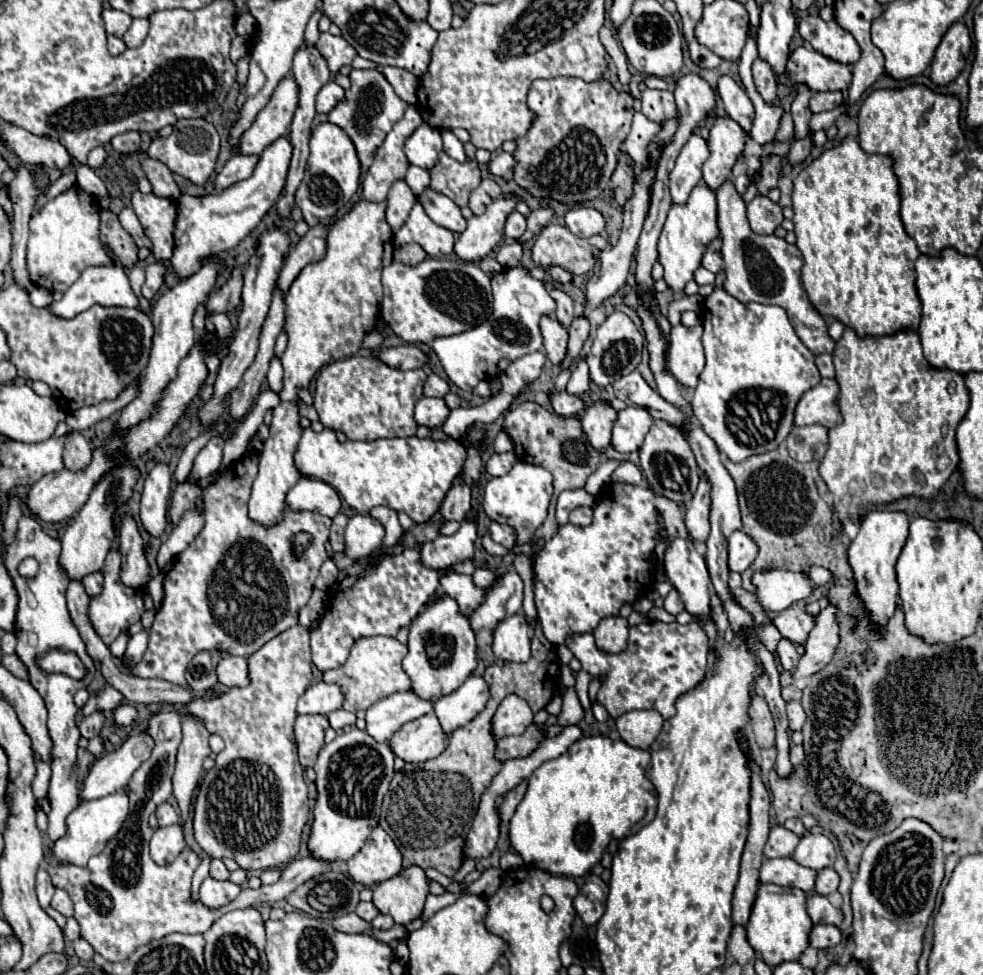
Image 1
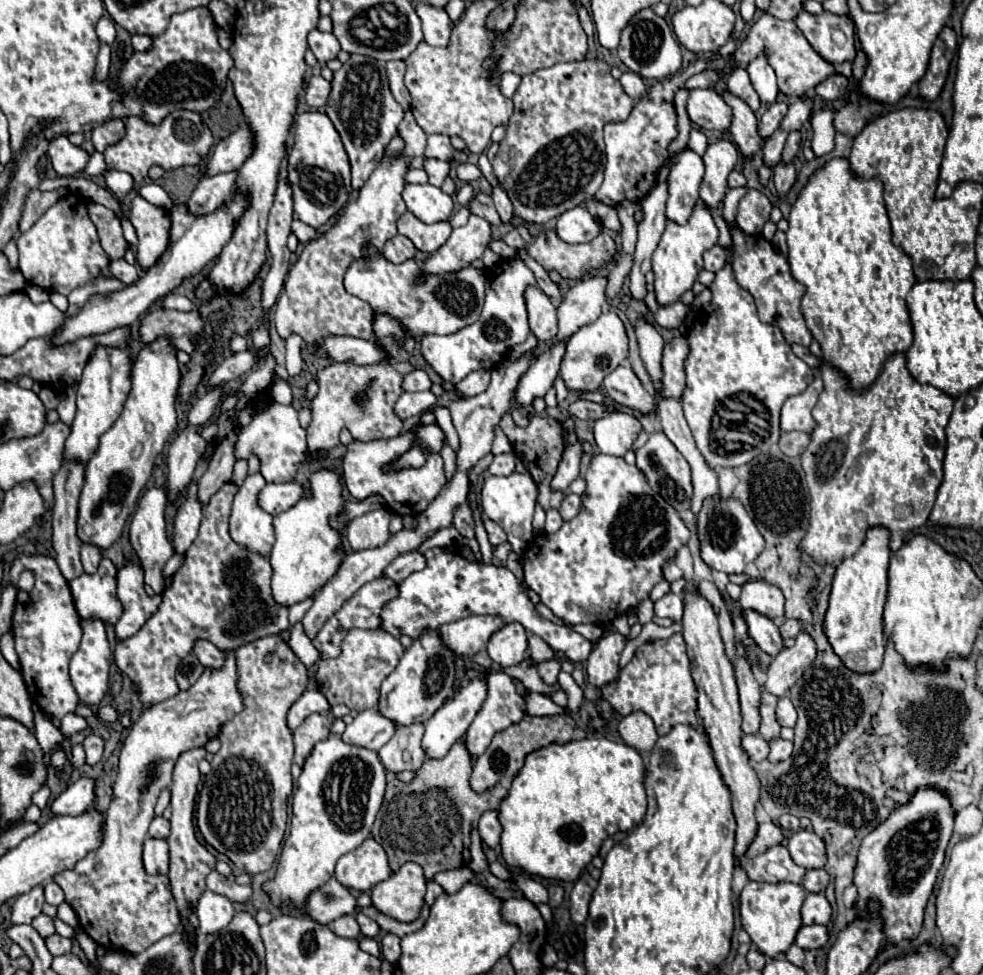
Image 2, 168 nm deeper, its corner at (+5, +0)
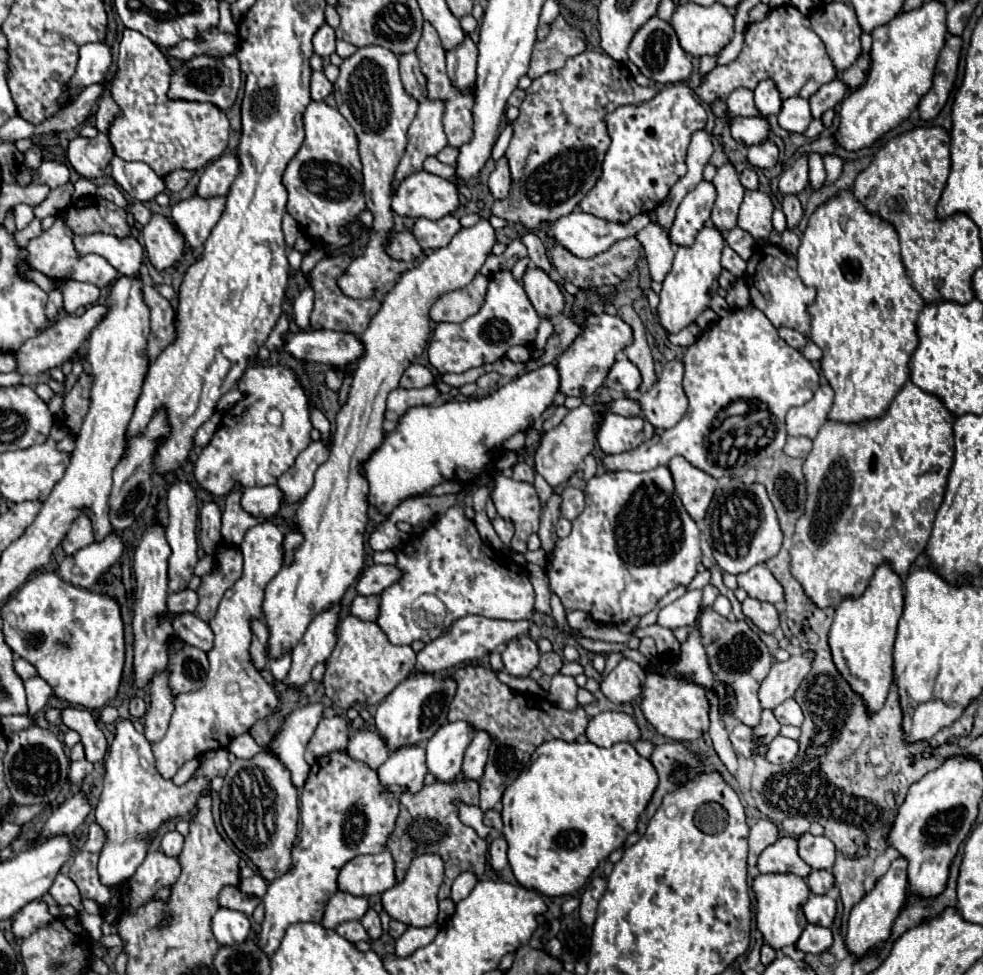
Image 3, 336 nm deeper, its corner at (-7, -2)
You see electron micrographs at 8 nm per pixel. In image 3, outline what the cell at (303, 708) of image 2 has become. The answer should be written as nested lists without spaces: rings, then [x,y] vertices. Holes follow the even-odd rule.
[[[306,703],[296,707],[282,723],[280,733],[270,743],[272,753],[292,771],[292,781],[300,789],[308,777],[308,763],[304,761],[304,749],[310,741],[318,721],[324,717],[324,703]]]

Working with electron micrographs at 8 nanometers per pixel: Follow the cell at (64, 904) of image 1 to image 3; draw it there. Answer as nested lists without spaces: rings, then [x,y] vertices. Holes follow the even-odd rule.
[[[62,873],[56,877],[54,885],[50,887],[50,895],[58,901],[60,907],[72,905],[72,907],[76,907],[78,911],[82,909],[82,899],[80,899],[78,887],[74,885],[74,881],[72,881],[70,877],[66,877],[66,875],[62,875]]]

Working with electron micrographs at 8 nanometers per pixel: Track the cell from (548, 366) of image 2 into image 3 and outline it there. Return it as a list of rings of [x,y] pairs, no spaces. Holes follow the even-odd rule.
[[[548,363],[504,383],[488,397],[410,409],[400,419],[396,431],[386,433],[384,443],[364,463],[364,473],[370,483],[368,501],[378,507],[380,513],[388,515],[394,505],[408,497],[422,495],[442,481],[452,479],[462,485],[474,483],[480,477],[482,465],[498,459],[500,451],[494,447],[516,431],[528,431],[554,401],[558,391],[558,367],[556,363]]]

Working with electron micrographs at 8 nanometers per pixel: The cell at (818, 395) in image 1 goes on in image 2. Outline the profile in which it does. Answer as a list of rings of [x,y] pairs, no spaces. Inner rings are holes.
[[[816,377],[804,393],[790,397],[784,405],[782,405],[782,413],[780,413],[780,429],[782,431],[804,431],[810,433],[816,423],[812,419],[812,409],[818,401],[818,395],[822,393],[822,379]]]

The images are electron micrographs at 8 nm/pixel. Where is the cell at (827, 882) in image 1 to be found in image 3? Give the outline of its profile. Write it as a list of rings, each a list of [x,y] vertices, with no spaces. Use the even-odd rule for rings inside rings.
[[[812,871],[806,881],[808,881],[812,893],[816,893],[816,895],[826,895],[836,885],[834,875],[830,871]]]

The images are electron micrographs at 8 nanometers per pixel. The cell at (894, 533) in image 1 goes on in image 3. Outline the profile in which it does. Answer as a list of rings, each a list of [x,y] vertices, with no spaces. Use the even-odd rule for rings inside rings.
[[[884,561],[876,567],[864,593],[860,597],[846,597],[834,613],[834,621],[828,633],[832,659],[842,677],[850,681],[852,689],[856,693],[862,693],[862,699],[866,701],[870,713],[876,713],[884,705],[888,689],[894,681],[892,645],[896,639],[896,625],[902,617],[902,609],[902,579],[892,569],[890,561]]]

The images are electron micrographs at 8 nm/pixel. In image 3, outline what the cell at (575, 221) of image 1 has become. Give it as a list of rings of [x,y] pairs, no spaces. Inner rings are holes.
[[[572,211],[570,215],[566,215],[566,217],[560,217],[558,221],[554,221],[552,225],[550,225],[550,231],[552,231],[552,235],[554,235],[554,239],[560,243],[560,245],[564,245],[570,253],[574,253],[576,257],[592,257],[592,255],[596,255],[596,253],[602,253],[602,251],[606,251],[614,241],[618,241],[618,239],[624,239],[624,237],[632,237],[632,235],[636,235],[642,227],[646,227],[650,223],[650,217],[648,217],[648,213],[638,213],[636,217],[632,217],[626,225],[622,225],[622,223],[610,223],[610,221],[606,221],[606,219],[598,219],[598,217],[594,217],[594,215],[590,215],[590,213],[584,213],[584,211]]]

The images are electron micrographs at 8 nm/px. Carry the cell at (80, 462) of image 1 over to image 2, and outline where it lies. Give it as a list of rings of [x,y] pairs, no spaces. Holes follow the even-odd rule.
[[[64,461],[62,469],[54,477],[54,509],[52,509],[52,547],[54,547],[54,559],[64,575],[66,581],[72,581],[74,577],[82,575],[82,563],[80,563],[80,539],[76,535],[76,521],[78,521],[78,499],[84,483],[84,467],[76,461]]]

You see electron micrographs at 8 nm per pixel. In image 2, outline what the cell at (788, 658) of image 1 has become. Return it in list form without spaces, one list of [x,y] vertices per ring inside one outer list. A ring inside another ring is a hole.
[[[744,609],[742,617],[748,625],[748,635],[758,643],[758,647],[762,651],[766,651],[768,655],[776,655],[784,649],[780,631],[772,623],[772,619],[768,619],[766,615],[762,615],[758,611],[750,611],[750,609]]]

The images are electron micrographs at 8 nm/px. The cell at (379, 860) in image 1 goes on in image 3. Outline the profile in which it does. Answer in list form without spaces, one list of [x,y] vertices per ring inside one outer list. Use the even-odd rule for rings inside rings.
[[[386,849],[376,855],[354,857],[340,869],[338,875],[338,889],[346,889],[348,893],[362,897],[384,893],[394,885],[394,859]]]

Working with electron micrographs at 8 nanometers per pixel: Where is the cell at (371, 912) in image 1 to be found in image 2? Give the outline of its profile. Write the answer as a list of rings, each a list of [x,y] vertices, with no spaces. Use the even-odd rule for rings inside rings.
[[[424,905],[420,919],[416,919],[414,923],[402,923],[402,921],[396,921],[396,919],[392,919],[392,917],[386,917],[386,915],[380,913],[376,907],[366,907],[366,909],[360,909],[360,911],[366,913],[370,919],[374,919],[374,921],[380,925],[380,929],[402,937],[402,935],[408,935],[408,933],[412,933],[412,931],[418,931],[418,929],[424,925],[424,921],[428,919],[428,909],[430,909],[430,907]]]

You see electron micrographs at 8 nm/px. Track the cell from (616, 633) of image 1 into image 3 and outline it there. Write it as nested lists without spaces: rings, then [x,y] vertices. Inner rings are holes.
[[[624,657],[604,677],[604,681],[600,683],[600,689],[614,703],[632,703],[634,699],[640,697],[644,679],[646,679],[646,671],[638,663]]]

